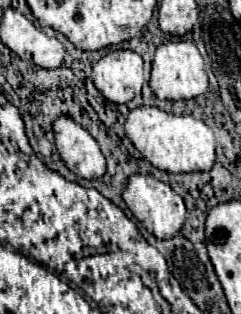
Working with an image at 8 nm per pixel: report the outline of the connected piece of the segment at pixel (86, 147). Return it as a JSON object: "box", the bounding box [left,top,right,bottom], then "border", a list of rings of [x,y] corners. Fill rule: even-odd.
{"box":[52,117,106,181],"border":[[[58,117],[52,131],[56,137],[56,149],[74,175],[92,181],[106,173],[106,161],[98,143],[72,117]]]}

